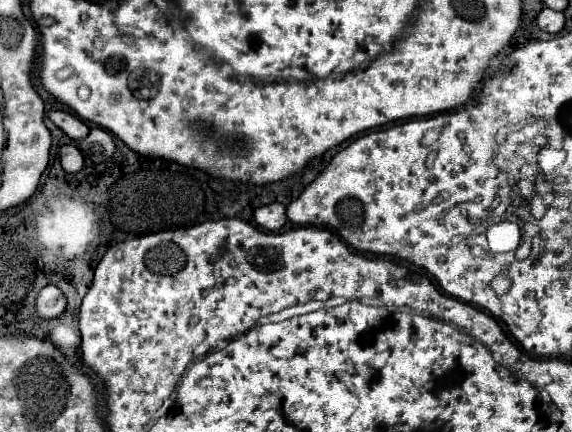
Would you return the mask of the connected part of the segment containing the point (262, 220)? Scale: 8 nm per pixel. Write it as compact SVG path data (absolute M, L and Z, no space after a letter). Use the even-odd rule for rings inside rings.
M270 203L254 211L254 219L260 227L268 231L280 231L286 223L286 207L280 203Z

